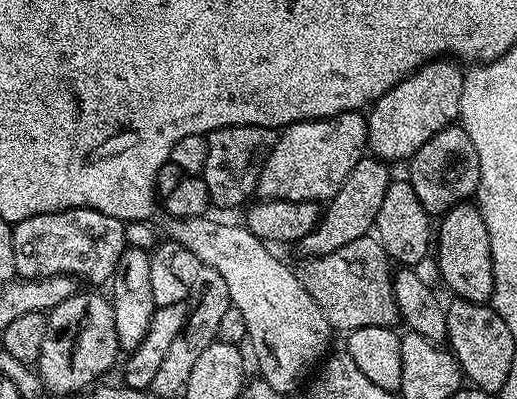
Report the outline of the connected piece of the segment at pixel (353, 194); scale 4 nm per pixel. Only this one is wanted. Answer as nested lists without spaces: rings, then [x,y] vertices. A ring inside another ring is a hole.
[[[360,158],[355,168],[351,168],[339,192],[335,192],[335,196],[328,199],[317,227],[307,236],[303,236],[299,250],[305,253],[306,259],[327,256],[335,252],[335,248],[351,244],[351,240],[366,237],[376,227],[379,208],[383,208],[383,196],[387,196],[387,188],[391,181],[388,169],[390,170],[390,167],[380,158]]]

